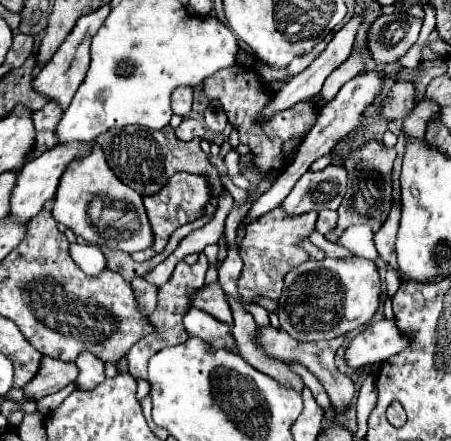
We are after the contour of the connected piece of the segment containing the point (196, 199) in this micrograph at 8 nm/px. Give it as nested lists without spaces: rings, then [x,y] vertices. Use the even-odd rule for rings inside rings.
[[[179,172],[179,174],[173,174],[167,182],[167,186],[163,186],[163,190],[151,194],[151,196],[145,196],[143,202],[145,202],[145,208],[147,208],[147,216],[149,216],[149,222],[151,222],[151,228],[153,228],[153,234],[155,234],[155,242],[153,242],[153,250],[155,252],[163,252],[169,236],[183,224],[187,222],[193,222],[197,218],[201,218],[205,214],[205,206],[207,202],[211,200],[211,192],[207,188],[207,176],[201,176],[201,174],[187,174],[187,172]]]

